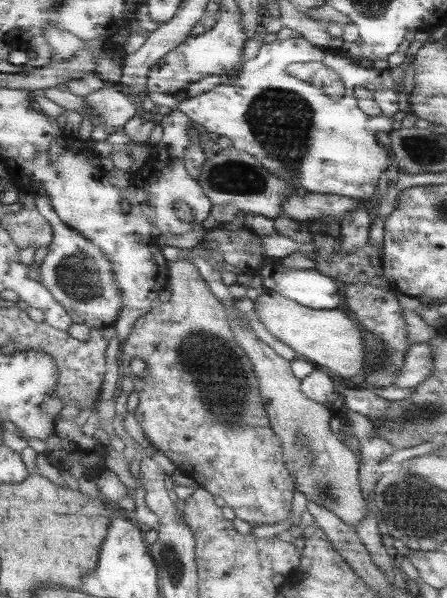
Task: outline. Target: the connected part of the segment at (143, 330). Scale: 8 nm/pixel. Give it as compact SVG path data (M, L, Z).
M178 260L168 262L168 276L172 292L170 302L156 304L150 314L142 316L120 350L124 376L134 376L130 364L136 358L146 364L146 370L142 372L146 378L142 374L134 378L134 386L140 396L136 420L144 428L152 448L162 450L164 456L178 466L178 472L192 478L208 494L220 496L226 506L234 510L236 520L250 524L250 528L284 522L292 512L292 492L296 492L296 488L284 468L282 444L270 428L252 364L242 354L242 348L230 330L230 322L222 310L224 306L220 306L208 292L208 286L198 270L190 262Z

